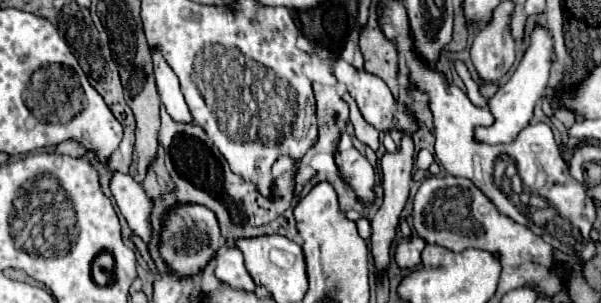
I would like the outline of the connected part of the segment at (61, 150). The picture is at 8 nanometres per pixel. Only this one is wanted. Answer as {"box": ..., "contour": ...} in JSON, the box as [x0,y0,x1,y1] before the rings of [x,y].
{"box":[55,142,87,158],"contour":[[[63,142],[55,148],[57,154],[67,154],[67,156],[73,156],[73,158],[79,158],[79,156],[85,156],[87,150],[81,148],[77,142]]]}

